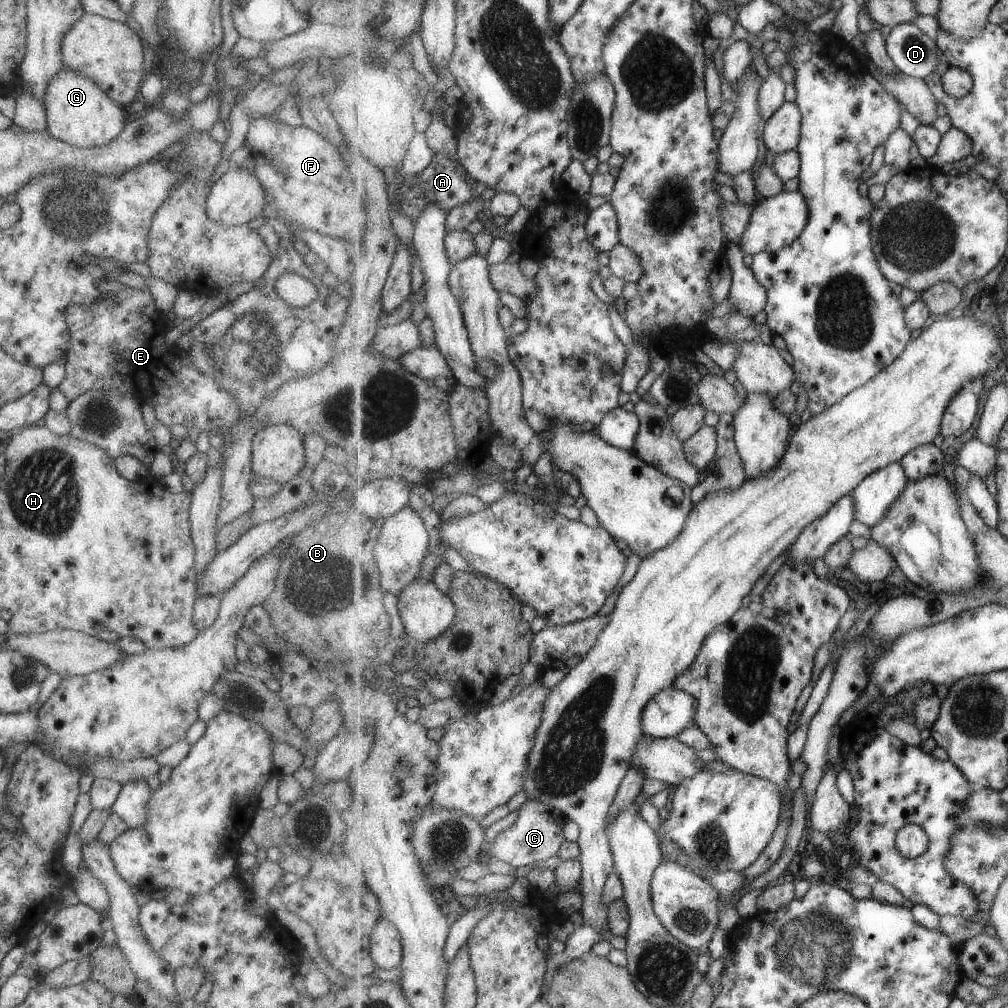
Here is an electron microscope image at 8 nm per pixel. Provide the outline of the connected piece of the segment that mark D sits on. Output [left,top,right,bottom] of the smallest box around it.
[886,23,941,79]

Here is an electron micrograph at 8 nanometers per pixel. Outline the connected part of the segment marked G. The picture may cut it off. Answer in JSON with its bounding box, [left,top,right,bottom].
[43,68,125,148]

